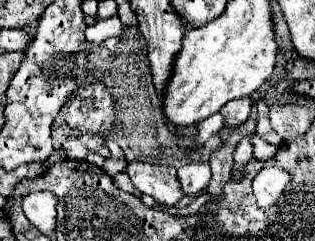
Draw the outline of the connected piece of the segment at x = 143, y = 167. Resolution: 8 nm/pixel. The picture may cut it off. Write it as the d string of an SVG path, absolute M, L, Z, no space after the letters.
M130 162L126 174L142 194L152 196L154 200L166 206L176 206L178 200L182 198L182 188L176 178L176 168L172 166Z

